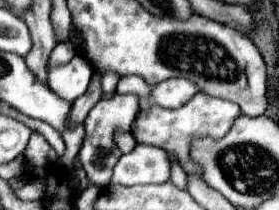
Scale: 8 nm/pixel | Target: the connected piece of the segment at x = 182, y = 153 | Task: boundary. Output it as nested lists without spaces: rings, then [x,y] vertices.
[[[198,92],[196,98],[192,98],[188,104],[184,104],[182,108],[170,110],[170,108],[160,108],[160,106],[150,106],[146,112],[138,112],[136,120],[132,122],[132,136],[136,138],[136,142],[142,144],[150,144],[150,146],[158,146],[162,150],[166,150],[168,154],[176,156],[178,164],[184,168],[186,174],[190,176],[200,176],[202,178],[202,168],[200,164],[196,164],[190,158],[190,146],[194,140],[200,138],[212,138],[212,140],[220,140],[224,136],[224,132],[228,132],[234,124],[234,120],[240,116],[240,108],[238,104],[232,102],[224,102],[220,98],[208,96],[204,92]]]

